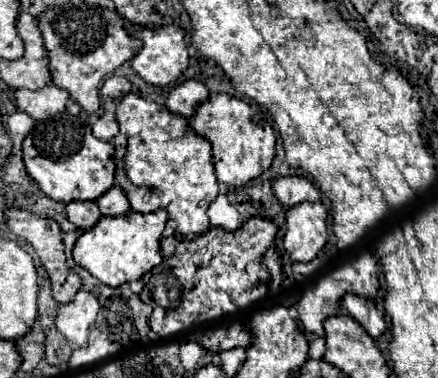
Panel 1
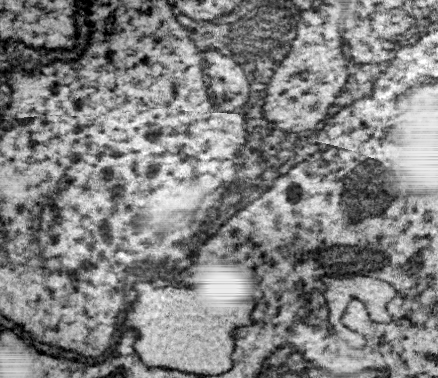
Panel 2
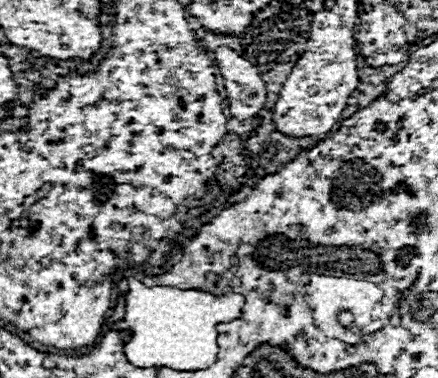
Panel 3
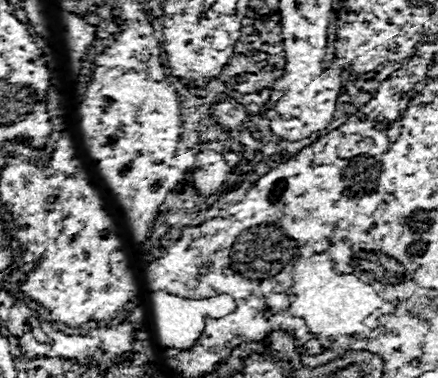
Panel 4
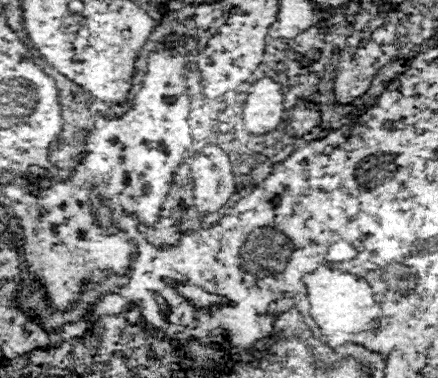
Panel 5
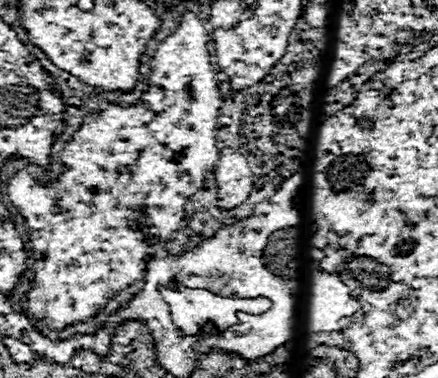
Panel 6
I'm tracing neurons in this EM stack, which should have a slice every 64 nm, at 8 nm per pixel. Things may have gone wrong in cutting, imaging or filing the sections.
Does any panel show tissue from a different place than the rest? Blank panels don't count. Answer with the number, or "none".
1

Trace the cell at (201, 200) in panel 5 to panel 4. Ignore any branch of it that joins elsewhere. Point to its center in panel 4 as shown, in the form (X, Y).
(212, 172)

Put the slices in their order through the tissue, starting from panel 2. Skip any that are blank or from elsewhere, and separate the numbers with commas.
2, 3, 4, 6, 5

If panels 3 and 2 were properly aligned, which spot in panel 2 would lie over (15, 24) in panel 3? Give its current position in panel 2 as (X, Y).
(0, 23)

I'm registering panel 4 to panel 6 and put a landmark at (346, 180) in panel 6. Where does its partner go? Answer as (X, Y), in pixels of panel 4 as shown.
(365, 180)

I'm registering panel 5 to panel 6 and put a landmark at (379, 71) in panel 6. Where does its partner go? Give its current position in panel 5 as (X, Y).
(398, 72)

